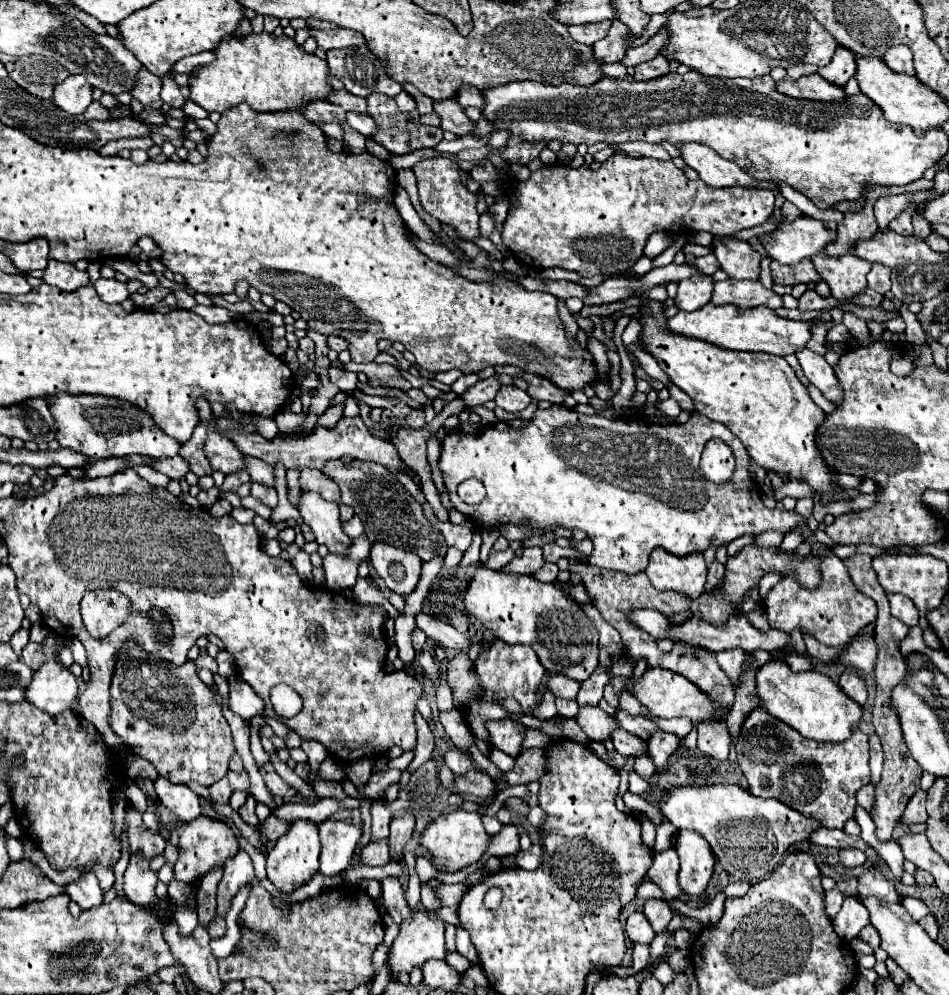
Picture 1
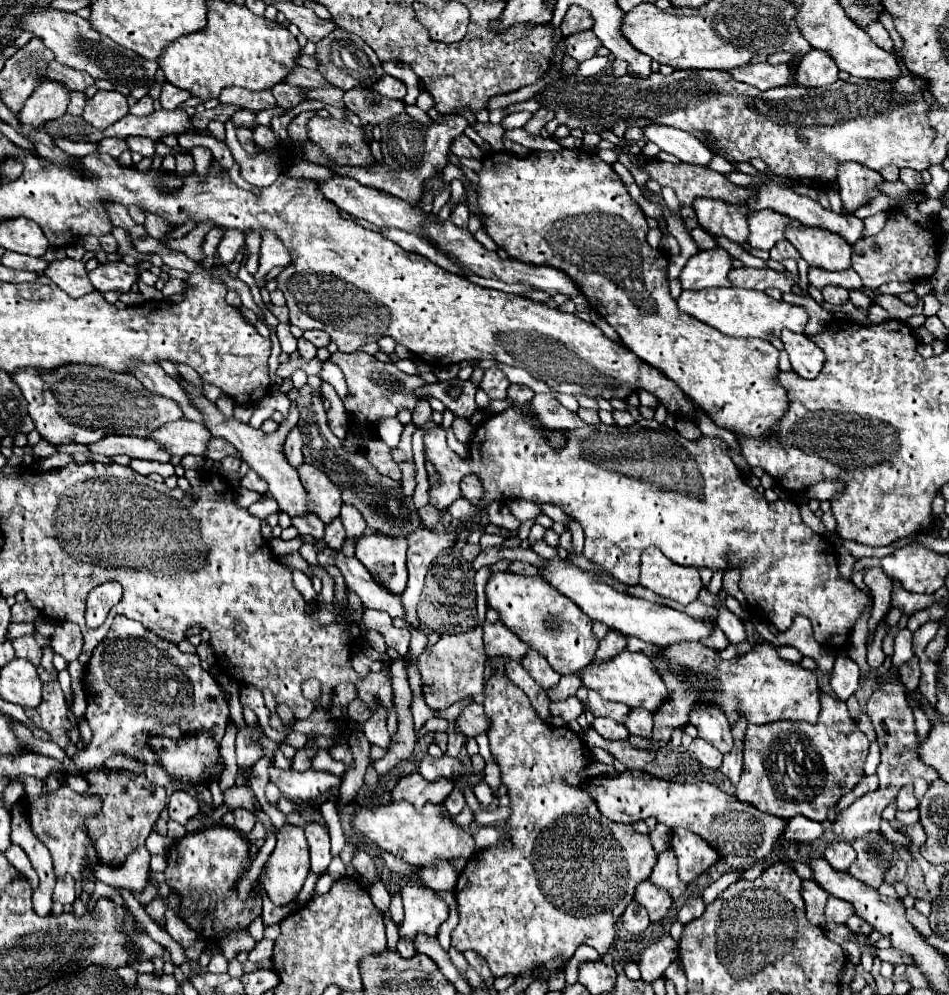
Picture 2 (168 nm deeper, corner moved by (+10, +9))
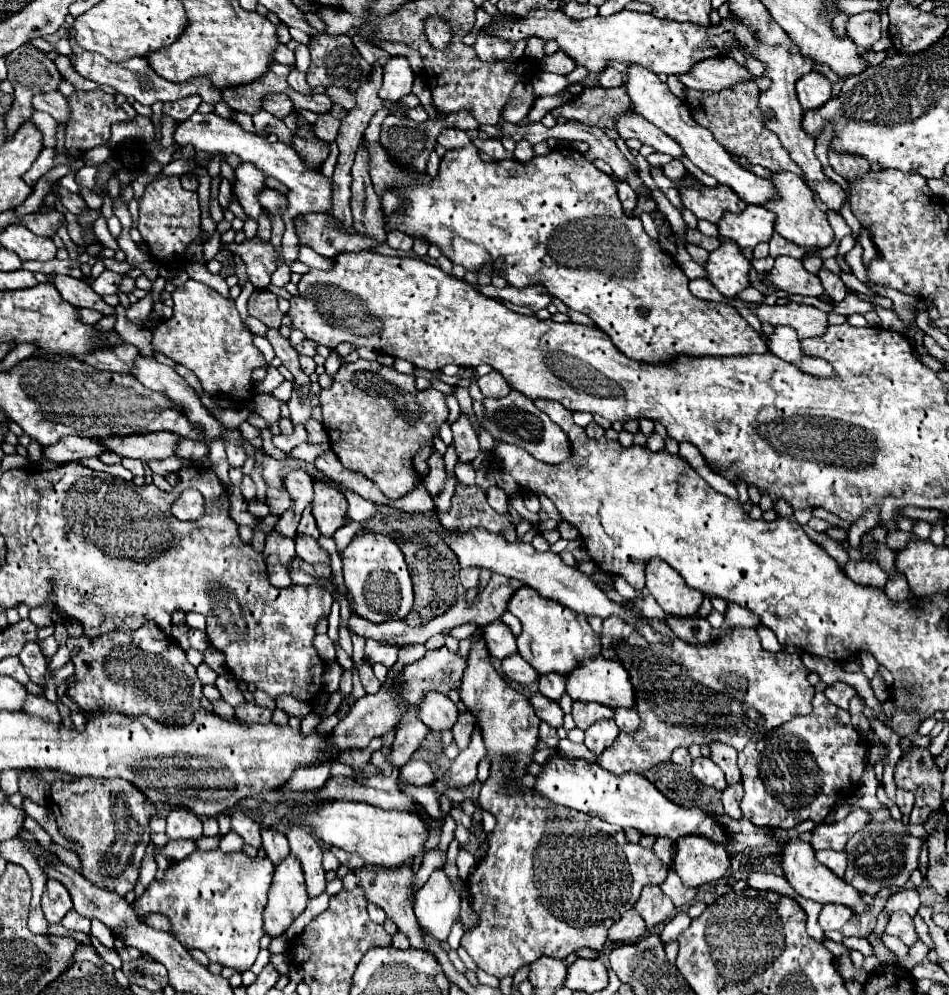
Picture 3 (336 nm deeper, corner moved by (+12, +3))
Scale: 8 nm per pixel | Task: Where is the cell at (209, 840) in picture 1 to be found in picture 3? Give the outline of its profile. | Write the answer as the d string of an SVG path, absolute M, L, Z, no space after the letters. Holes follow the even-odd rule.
M196 849L186 859L172 863L162 881L152 881L144 895L134 901L134 911L138 921L146 921L150 913L168 917L174 937L188 951L200 949L210 963L220 963L242 973L252 967L260 951L258 939L264 935L262 909L268 903L272 875L274 869L268 857Z

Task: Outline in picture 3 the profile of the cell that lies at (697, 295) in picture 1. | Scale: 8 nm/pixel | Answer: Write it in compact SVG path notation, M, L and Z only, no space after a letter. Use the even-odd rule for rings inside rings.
M720 239L722 245L710 253L706 263L708 279L726 297L738 295L750 285L748 273L752 263L742 255L742 249L732 239Z

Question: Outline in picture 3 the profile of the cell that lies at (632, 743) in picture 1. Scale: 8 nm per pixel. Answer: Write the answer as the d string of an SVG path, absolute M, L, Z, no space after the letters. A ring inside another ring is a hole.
M598 721L598 723L592 723L586 731L586 739L584 739L584 745L598 757L618 735L618 727L614 721Z

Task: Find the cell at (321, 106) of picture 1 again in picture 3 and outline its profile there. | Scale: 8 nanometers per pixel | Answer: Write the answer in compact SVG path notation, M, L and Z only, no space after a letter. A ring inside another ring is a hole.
M270 93L262 99L262 109L278 119L284 119L286 115L292 113L292 101L284 93Z

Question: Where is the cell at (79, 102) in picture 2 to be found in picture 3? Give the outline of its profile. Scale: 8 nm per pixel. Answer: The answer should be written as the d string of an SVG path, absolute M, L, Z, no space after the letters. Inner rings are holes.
M52 91L52 93L42 93L42 95L34 95L32 97L32 105L38 111L46 111L50 113L56 121L66 123L68 121L68 103L66 97L60 91Z

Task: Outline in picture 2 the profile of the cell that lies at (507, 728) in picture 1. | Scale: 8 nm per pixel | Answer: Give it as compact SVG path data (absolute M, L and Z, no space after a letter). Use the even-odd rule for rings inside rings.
M470 703L458 717L458 727L466 737L476 737L480 733L488 733L490 721L484 715L484 707L478 703Z

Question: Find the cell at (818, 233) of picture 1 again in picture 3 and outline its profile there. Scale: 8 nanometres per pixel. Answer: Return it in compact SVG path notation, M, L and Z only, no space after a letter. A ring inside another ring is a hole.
M746 205L742 213L724 213L718 221L722 237L734 239L740 247L756 247L762 241L770 241L774 233L776 215L760 205Z

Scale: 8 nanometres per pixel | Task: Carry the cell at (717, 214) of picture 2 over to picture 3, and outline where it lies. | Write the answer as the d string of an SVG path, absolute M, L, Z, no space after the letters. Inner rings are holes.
M688 177L680 185L676 185L682 205L690 209L698 219L706 219L710 223L718 223L720 215L726 211L740 213L744 211L746 203L728 187L718 183L716 187L706 187L700 181Z

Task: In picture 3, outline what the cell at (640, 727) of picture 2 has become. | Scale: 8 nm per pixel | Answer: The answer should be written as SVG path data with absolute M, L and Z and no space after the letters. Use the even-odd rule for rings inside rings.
M616 707L614 709L614 721L616 721L616 725L618 725L618 729L622 731L634 731L636 729L636 725L640 723L638 721L640 717L638 717L638 713L636 713L636 709L624 709L624 707Z

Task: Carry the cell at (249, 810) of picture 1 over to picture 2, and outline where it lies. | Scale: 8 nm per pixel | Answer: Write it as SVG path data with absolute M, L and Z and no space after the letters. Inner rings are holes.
M234 809L234 825L240 829L242 835L248 835L254 827L254 813L248 809Z

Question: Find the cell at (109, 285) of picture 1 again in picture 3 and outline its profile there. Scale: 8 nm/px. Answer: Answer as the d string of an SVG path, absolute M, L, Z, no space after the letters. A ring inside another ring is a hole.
M104 271L104 273L92 283L92 289L94 289L98 295L112 295L112 293L118 293L120 281L122 281L122 275L112 273L112 271Z

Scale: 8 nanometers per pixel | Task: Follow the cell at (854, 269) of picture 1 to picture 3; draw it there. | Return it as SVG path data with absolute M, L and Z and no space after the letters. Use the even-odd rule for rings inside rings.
M778 171L778 173L772 173L770 175L770 181L772 185L776 187L776 193L778 197L774 201L768 201L766 203L766 209L774 211L776 213L776 223L774 223L774 229L788 241L796 243L796 245L802 245L802 247L828 247L834 239L834 231L828 223L828 217L826 217L826 211L820 211L816 207L816 201L814 201L814 193L810 191L810 187L804 183L804 179L796 173L790 173L790 171Z

